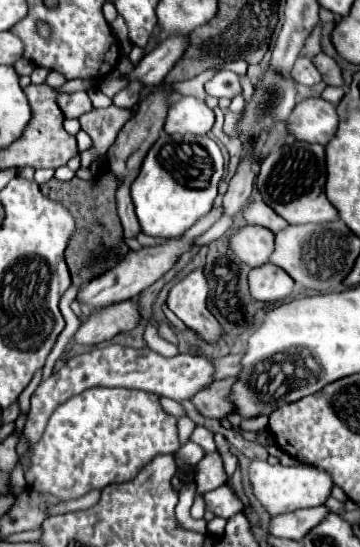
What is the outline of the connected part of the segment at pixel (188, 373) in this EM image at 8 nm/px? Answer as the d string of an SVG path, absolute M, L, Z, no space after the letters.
M109 345L103 349L93 349L89 353L81 353L71 357L71 363L65 363L69 367L69 377L63 377L61 373L53 373L49 379L41 381L37 391L31 397L31 413L27 417L23 433L29 439L29 445L41 437L51 413L57 409L57 405L65 403L67 399L83 393L91 387L131 387L131 389L143 389L161 397L169 397L175 401L191 399L199 389L213 383L213 365L205 357L193 357L193 355L175 355L175 357L163 357L155 353L153 349L131 349L121 345Z

